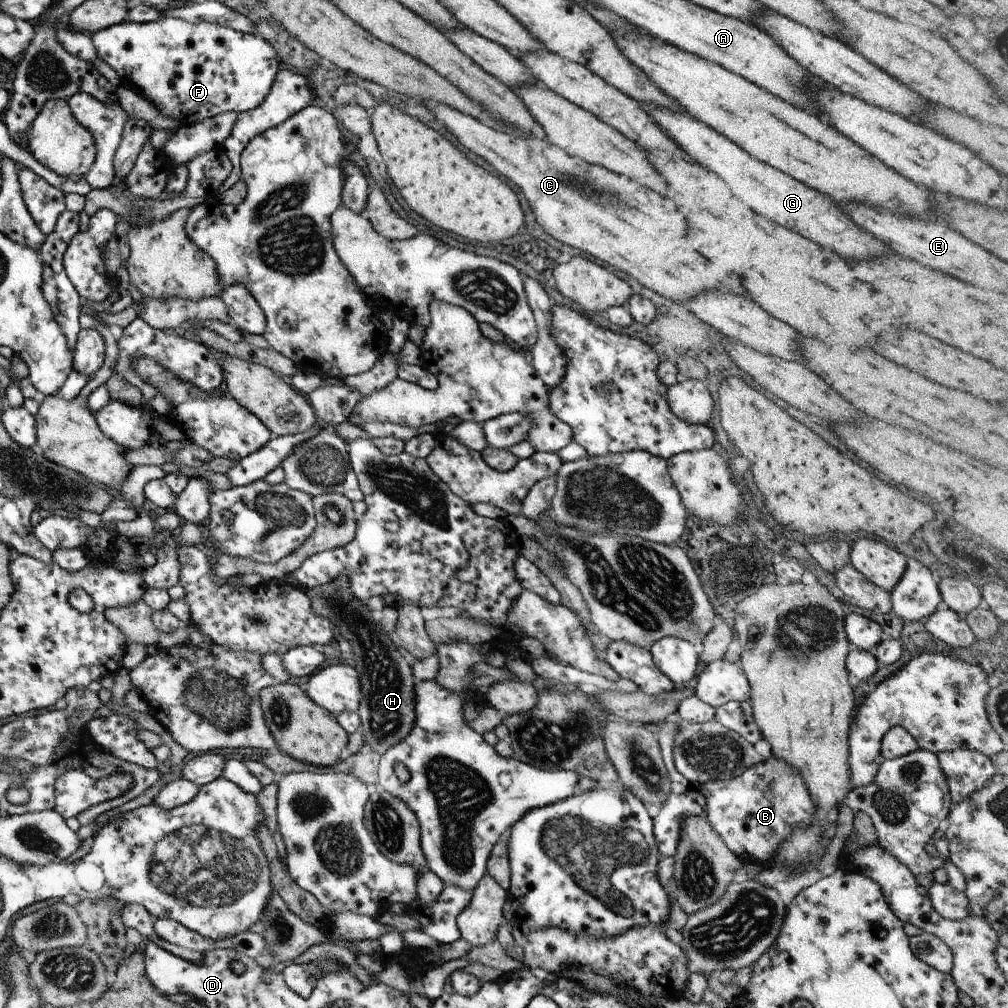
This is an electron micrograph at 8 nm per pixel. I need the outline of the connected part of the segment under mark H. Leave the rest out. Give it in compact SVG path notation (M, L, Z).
M332 582L323 583L318 587L307 590L311 601L312 611L325 617L333 626L337 639L347 640L351 646L349 657L355 661L353 668L359 675L360 699L357 716L360 718L360 728L363 744L376 752L380 757L388 748L396 745L411 730L414 723L414 680L410 671L410 661L399 652L395 640L382 631L380 624L375 624L366 603L357 600L348 589L337 589Z

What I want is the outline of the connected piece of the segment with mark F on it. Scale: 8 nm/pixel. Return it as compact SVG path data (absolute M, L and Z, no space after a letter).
M160 16L157 20L146 23L123 21L92 32L89 34L89 38L92 40L96 56L104 63L107 63L109 68L115 71L115 74L119 78L119 85L127 87L130 91L137 93L139 96L143 97L147 103L151 103L159 110L163 116L167 116L167 118L171 118L171 120L177 120L177 122L180 122L181 126L187 126L188 124L211 118L219 113L248 111L249 109L255 108L258 104L261 104L261 101L269 92L269 87L273 82L273 78L275 78L275 73L278 71L277 66L279 66L276 52L273 52L273 47L266 40L259 38L255 34L250 35L249 33L242 33L215 23L198 22L197 24L191 24L181 19Z

